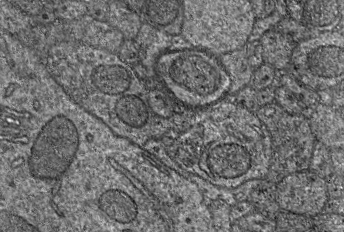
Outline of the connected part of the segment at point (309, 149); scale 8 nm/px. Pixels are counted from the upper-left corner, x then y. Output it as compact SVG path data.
M272 102L260 106L255 114L268 130L272 143L272 158L265 179L278 184L289 174L308 170L317 140L311 131L307 113L290 114Z

